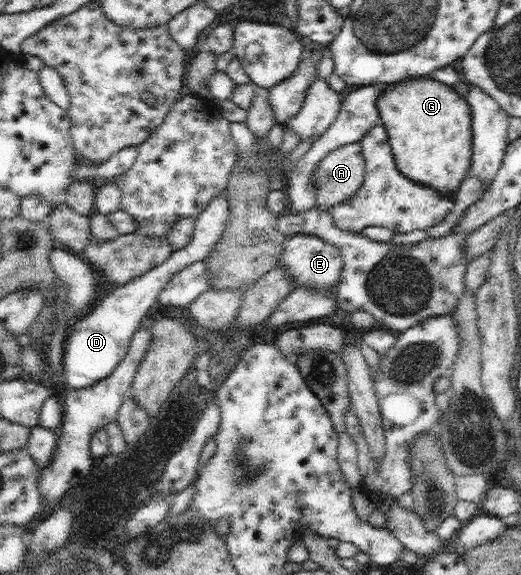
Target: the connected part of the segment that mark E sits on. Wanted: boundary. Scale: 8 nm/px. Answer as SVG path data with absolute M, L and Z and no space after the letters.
M300 232L289 236L282 250L278 266L284 267L284 271L292 277L296 287L306 285L308 288L328 289L339 283L343 259L336 245L326 242L319 236Z

